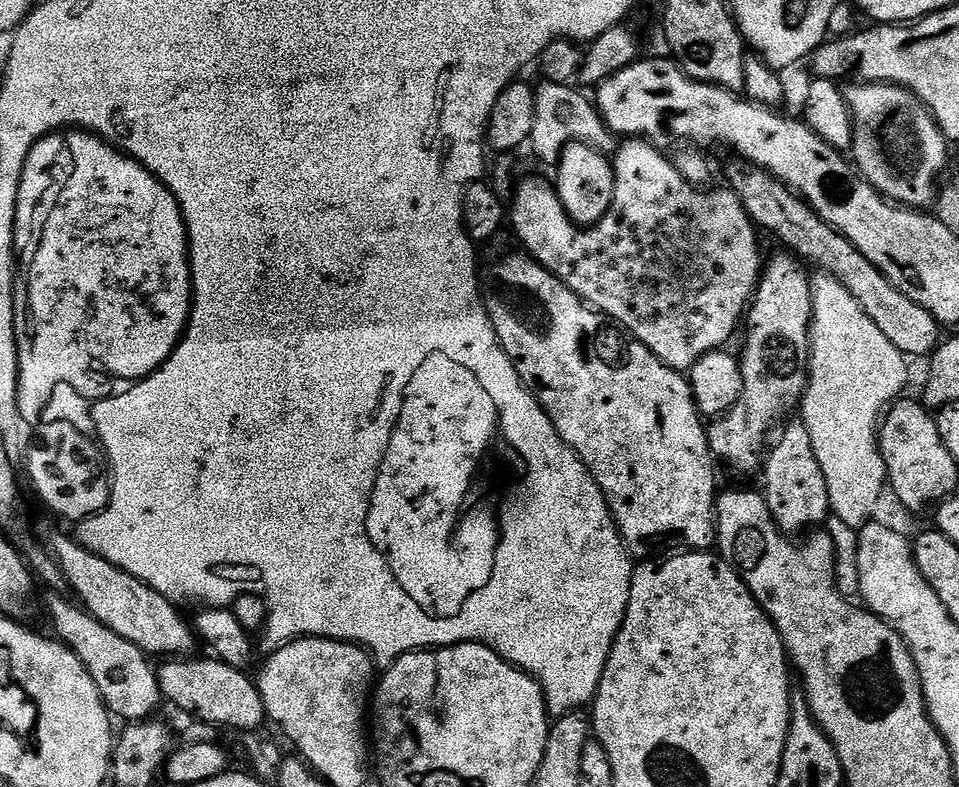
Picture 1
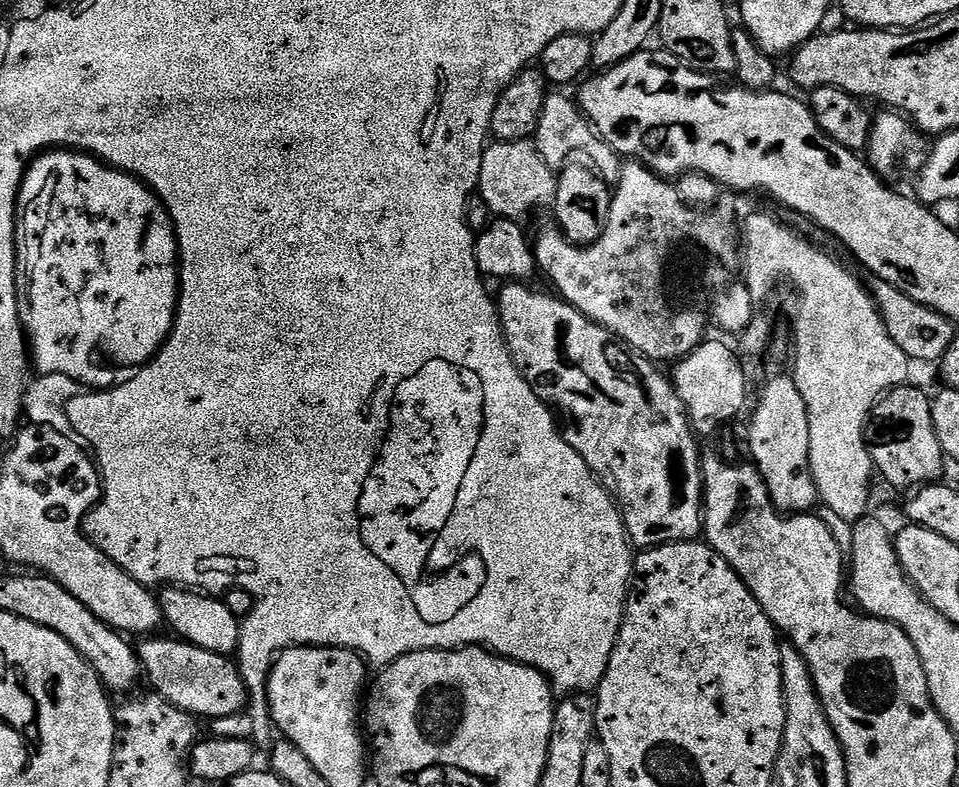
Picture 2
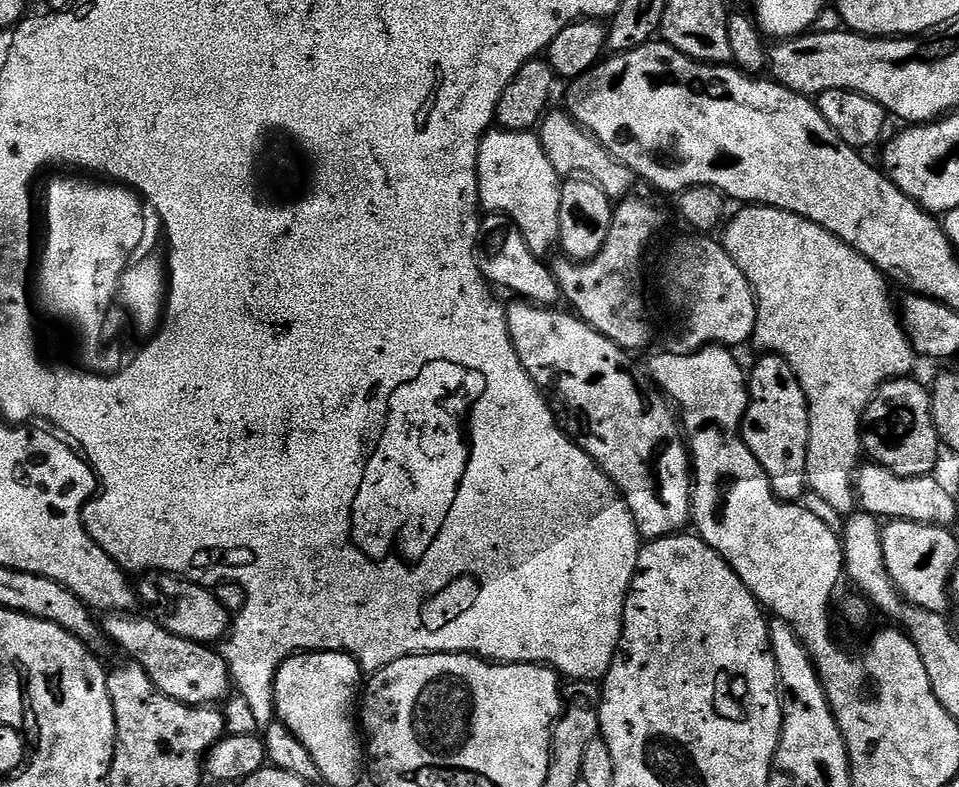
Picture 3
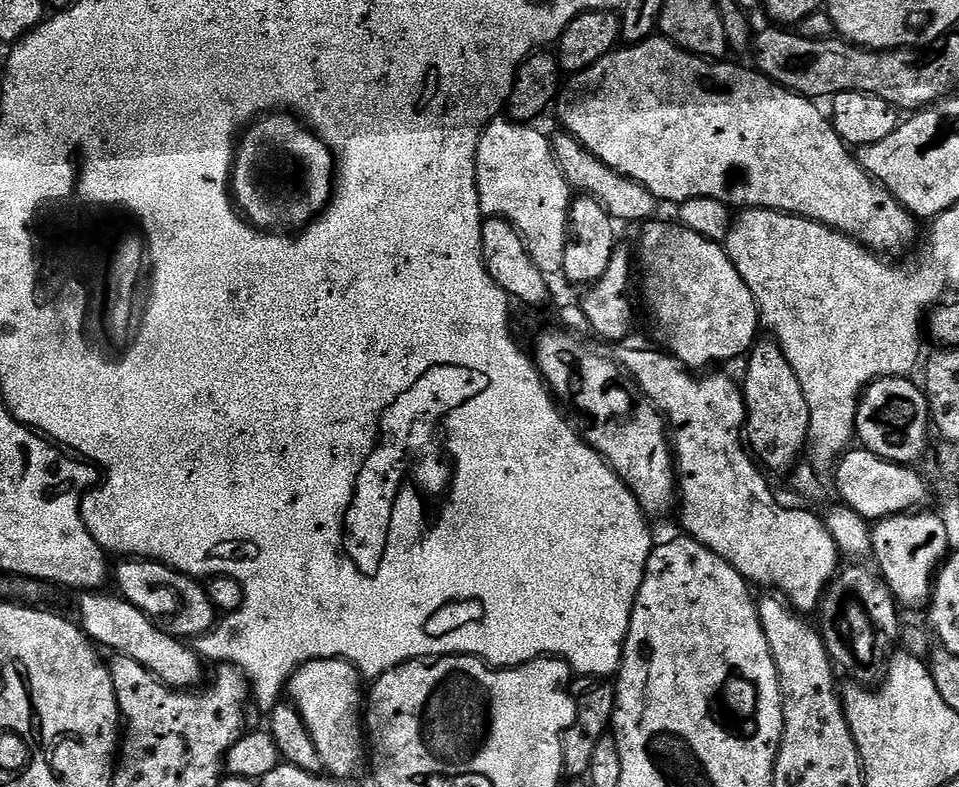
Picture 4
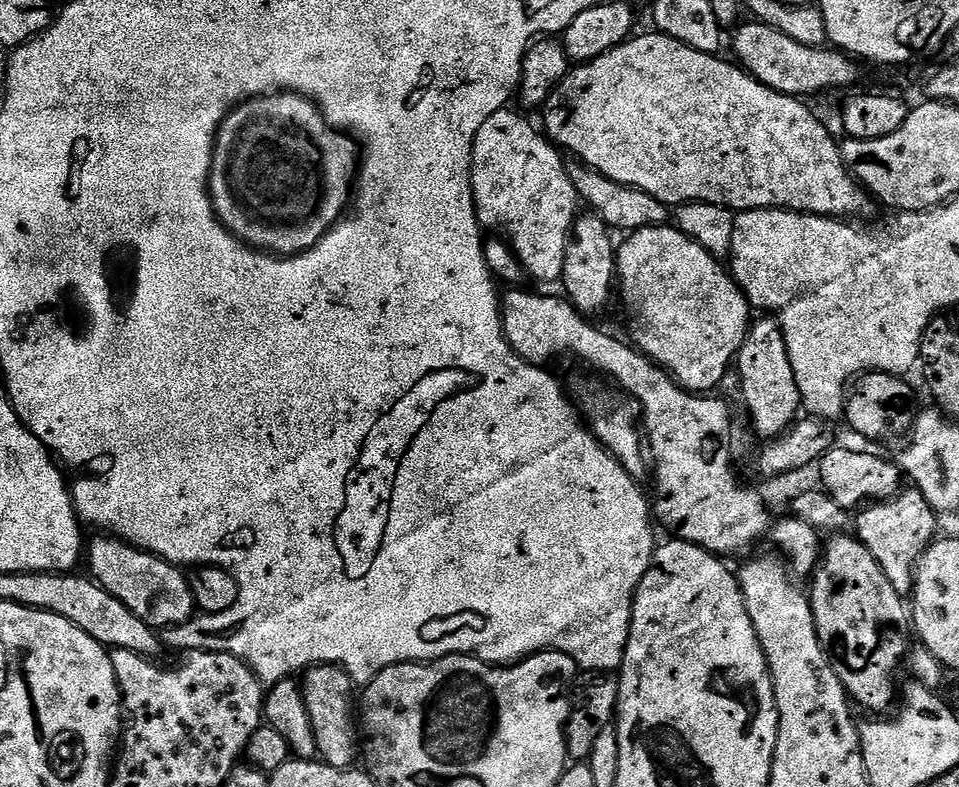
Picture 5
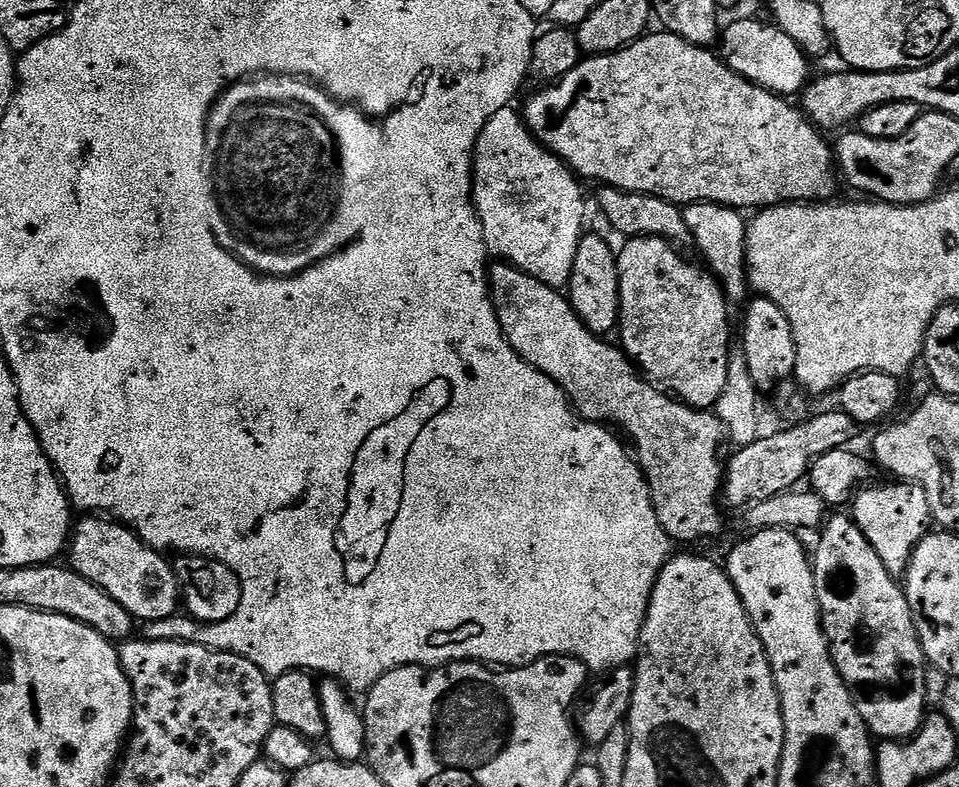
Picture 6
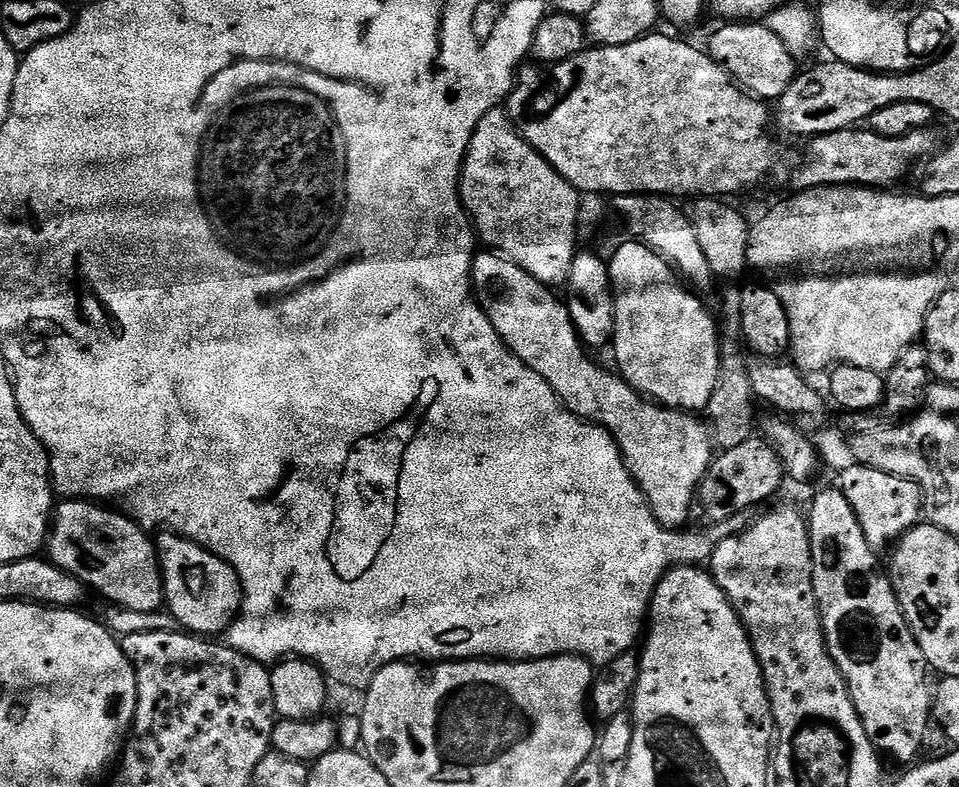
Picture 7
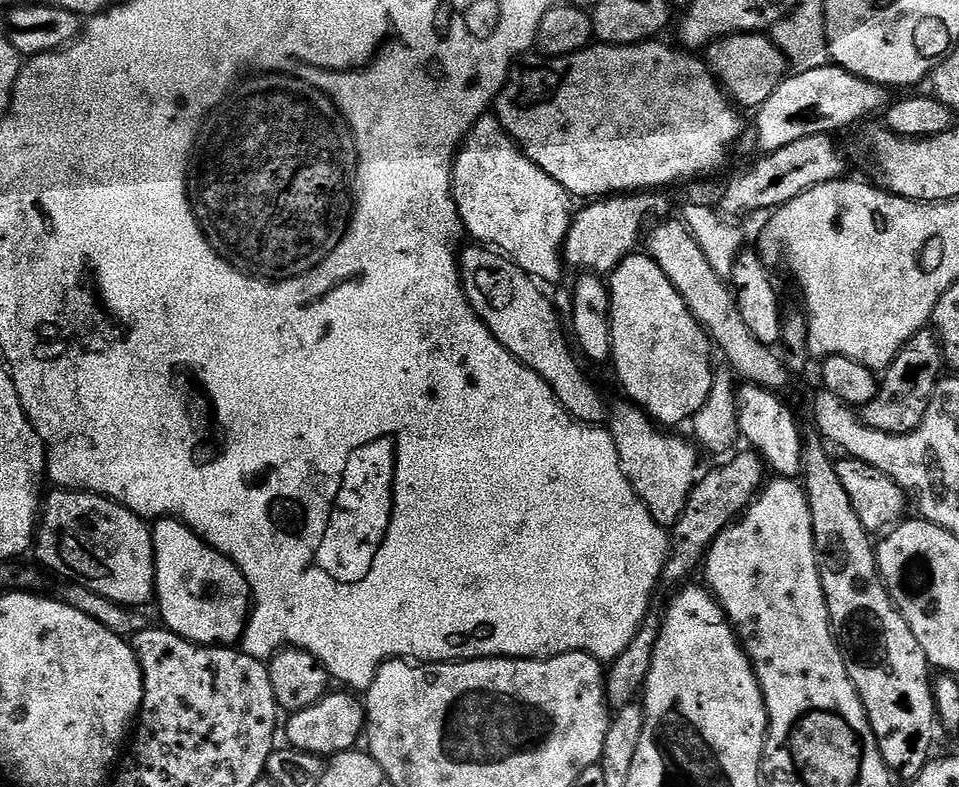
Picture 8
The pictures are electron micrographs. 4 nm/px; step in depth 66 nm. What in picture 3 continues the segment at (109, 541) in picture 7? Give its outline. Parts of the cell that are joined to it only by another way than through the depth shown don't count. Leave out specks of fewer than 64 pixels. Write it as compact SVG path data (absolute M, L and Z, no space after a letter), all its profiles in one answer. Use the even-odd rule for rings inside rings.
M145 573L137 583L139 599L152 606L157 623L172 634L190 641L214 644L221 641L229 631L232 623L231 613L218 602L215 593L205 585L174 576L172 573Z

